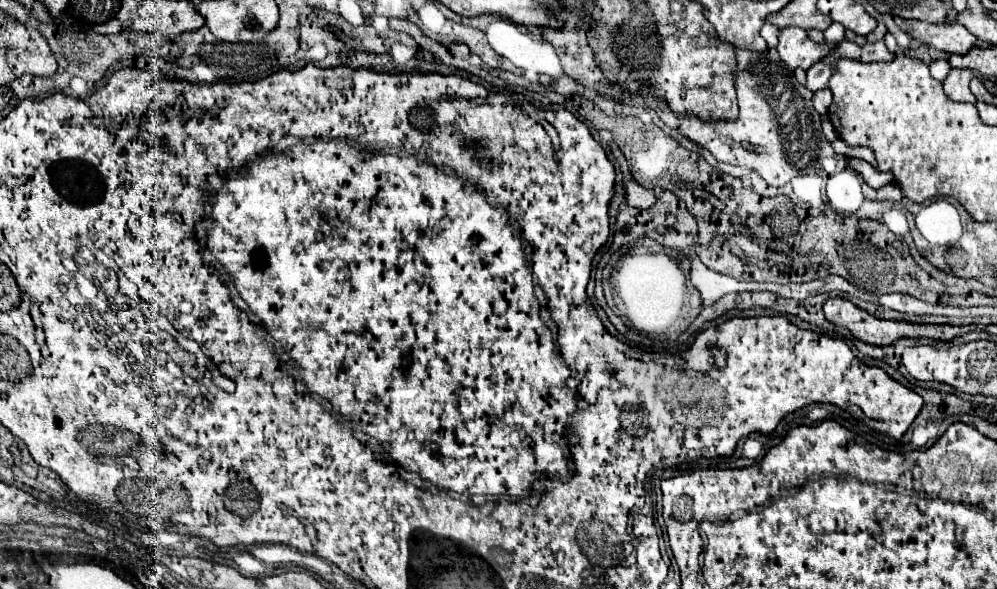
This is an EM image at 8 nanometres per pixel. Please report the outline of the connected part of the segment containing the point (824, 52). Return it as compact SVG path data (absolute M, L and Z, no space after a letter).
M782 28L778 34L778 54L782 58L782 62L790 68L802 68L808 70L812 64L824 60L828 54L832 54L836 50L838 44L830 44L830 42L822 42L816 44L814 40L808 38L808 34L802 28Z

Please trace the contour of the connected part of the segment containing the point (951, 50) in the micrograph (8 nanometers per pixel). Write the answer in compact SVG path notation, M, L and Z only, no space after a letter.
M894 18L894 20L912 38L918 38L920 42L948 54L968 54L978 40L968 30L964 30L964 26L956 22L946 26L936 26L920 20L902 20L902 18Z

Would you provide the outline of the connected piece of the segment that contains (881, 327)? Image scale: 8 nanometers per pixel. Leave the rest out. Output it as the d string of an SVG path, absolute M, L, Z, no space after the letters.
M830 298L824 304L824 314L826 320L830 320L836 326L842 326L846 330L852 332L854 338L872 344L872 346L888 346L894 344L900 338L934 338L934 340L942 340L942 342L950 342L966 332L972 330L980 330L980 326L936 326L936 324L908 324L908 322L892 322L892 320L878 320L872 314L868 314L866 310L860 310L858 306L854 306L850 300L844 298Z

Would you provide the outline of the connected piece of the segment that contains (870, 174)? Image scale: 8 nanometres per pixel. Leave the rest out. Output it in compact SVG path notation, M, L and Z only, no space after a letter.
M850 158L850 168L852 168L854 172L858 172L870 188L882 188L882 186L886 186L886 184L892 184L892 182L894 182L894 176L892 176L890 172L874 170L868 162L858 160L858 158Z

